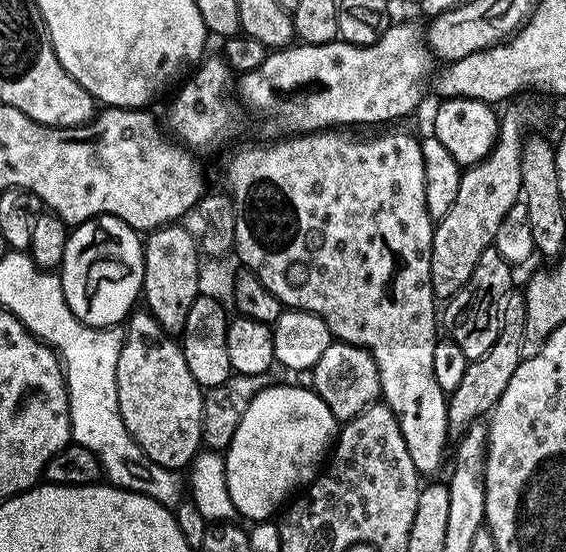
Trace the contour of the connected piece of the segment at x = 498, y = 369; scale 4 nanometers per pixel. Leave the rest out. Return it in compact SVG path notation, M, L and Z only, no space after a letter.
M512 291L507 295L505 320L502 322L497 343L493 343L493 347L489 347L489 351L481 359L468 364L461 383L450 392L447 403L447 428L452 434L462 434L471 424L490 414L495 408L505 387L509 387L509 379L513 379L513 371L517 371L520 361L524 360L523 336L528 336L528 333L527 298L522 292Z

